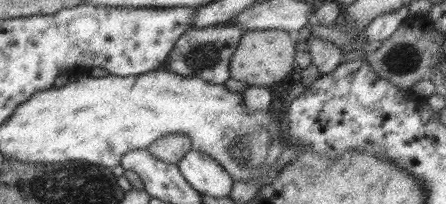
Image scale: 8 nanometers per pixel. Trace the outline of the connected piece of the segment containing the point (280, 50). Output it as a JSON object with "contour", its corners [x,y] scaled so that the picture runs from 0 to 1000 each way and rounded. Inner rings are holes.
{"contour":[[[547,142],[522,275],[513,299],[516,387],[545,397],[554,422],[603,426],[632,397],[652,348],[661,270],[661,206],[648,196],[632,142]]]}

